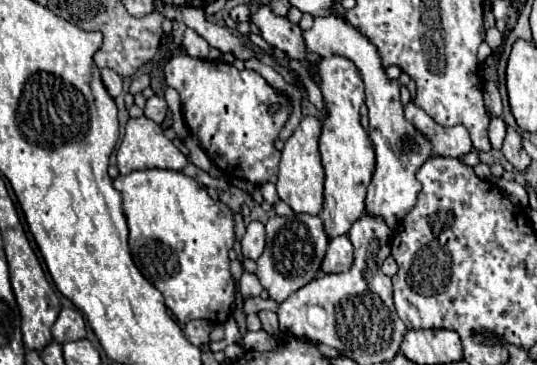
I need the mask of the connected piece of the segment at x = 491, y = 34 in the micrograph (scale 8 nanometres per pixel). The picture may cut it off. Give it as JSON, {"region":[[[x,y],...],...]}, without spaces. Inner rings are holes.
{"region":[[[496,27],[489,28],[486,30],[485,42],[495,52],[503,43],[503,34]]]}

